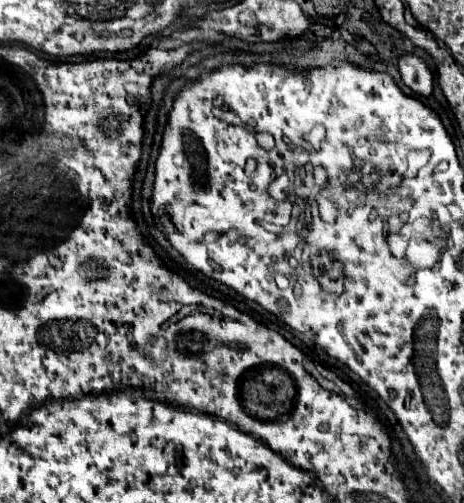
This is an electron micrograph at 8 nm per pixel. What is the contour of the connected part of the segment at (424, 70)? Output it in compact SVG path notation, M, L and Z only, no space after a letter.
M401 56L399 58L399 72L405 86L409 86L417 96L431 96L433 92L433 76L429 66L419 60L417 56Z

